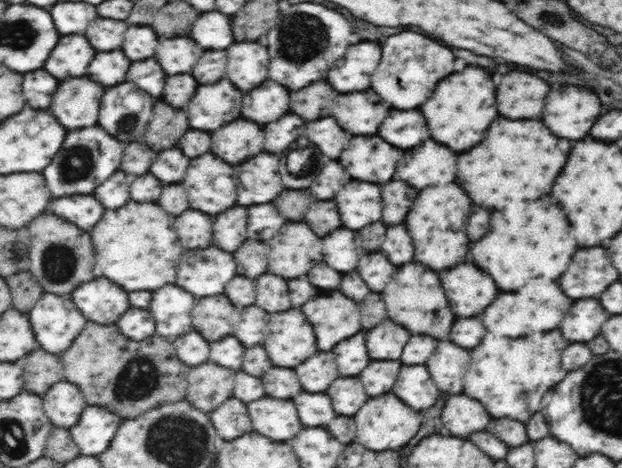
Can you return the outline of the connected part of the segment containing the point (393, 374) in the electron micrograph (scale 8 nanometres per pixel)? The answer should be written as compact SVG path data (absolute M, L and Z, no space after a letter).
M373 361L367 365L367 369L363 369L359 373L367 393L371 397L389 393L397 381L401 363L399 361Z

